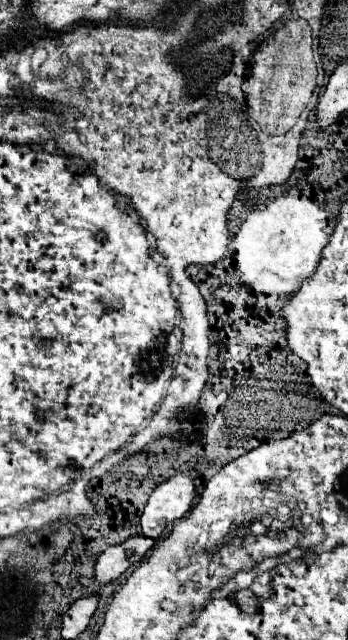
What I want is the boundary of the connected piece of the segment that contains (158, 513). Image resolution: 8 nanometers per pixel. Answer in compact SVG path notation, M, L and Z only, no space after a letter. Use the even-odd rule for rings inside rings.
M178 474L168 482L158 484L140 516L142 536L154 540L164 536L168 526L176 524L186 516L192 506L192 500L194 482L184 474Z

